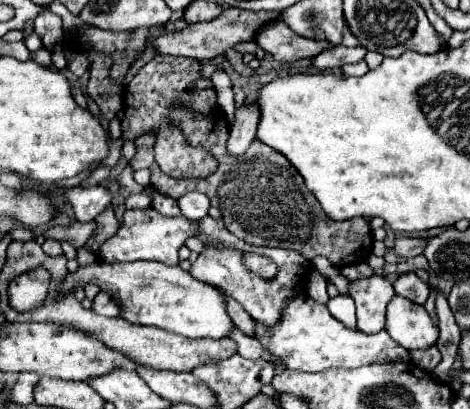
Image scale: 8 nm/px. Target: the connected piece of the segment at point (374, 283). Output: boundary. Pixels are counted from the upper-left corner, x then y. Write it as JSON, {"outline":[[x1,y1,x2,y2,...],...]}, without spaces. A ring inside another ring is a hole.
{"outline":[[382,275,358,279,348,285,348,295,356,301,358,329,378,333,386,323,386,307,396,295,392,283]]}

